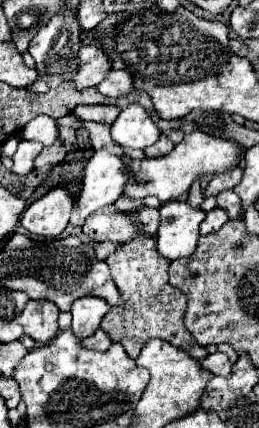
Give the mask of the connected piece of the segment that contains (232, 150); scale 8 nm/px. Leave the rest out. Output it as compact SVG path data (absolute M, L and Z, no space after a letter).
M193 131L193 133L185 135L185 139L179 145L175 145L173 153L169 153L165 157L131 161L129 167L131 167L131 173L135 175L135 181L125 187L125 195L127 197L141 197L141 199L145 199L147 195L153 195L161 203L175 201L181 195L187 195L187 191L191 189L195 179L201 179L207 175L213 177L217 173L231 171L239 165L239 159L241 159L241 145L239 143L207 135L203 131Z

